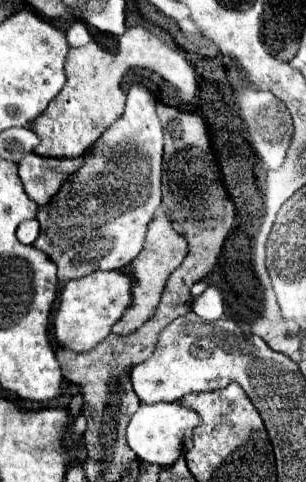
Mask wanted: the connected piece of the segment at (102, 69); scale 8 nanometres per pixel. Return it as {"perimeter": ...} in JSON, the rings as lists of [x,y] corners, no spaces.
{"perimeter":[[[142,26],[128,28],[120,36],[120,48],[116,54],[108,54],[98,44],[88,44],[82,48],[72,48],[66,58],[66,84],[62,92],[50,102],[50,106],[34,120],[34,130],[40,136],[40,146],[34,148],[40,156],[54,156],[54,158],[76,158],[82,156],[98,138],[100,134],[122,116],[124,112],[124,92],[120,88],[122,76],[130,68],[150,68],[158,72],[166,82],[178,88],[182,102],[190,102],[196,94],[196,76],[194,68],[186,62],[186,58],[168,48],[162,40],[150,34]]]}

